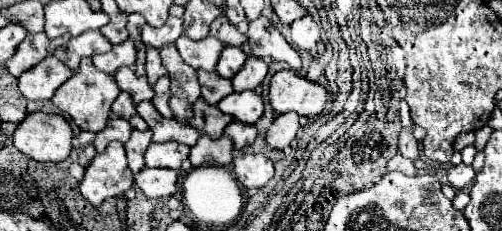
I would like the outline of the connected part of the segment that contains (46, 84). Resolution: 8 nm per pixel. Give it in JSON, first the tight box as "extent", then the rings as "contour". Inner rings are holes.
{"extent":[19,56,73,100],"contour":[[[49,56],[19,76],[19,90],[29,100],[49,100],[53,98],[55,90],[71,76],[73,70],[69,70],[55,56]]]}

